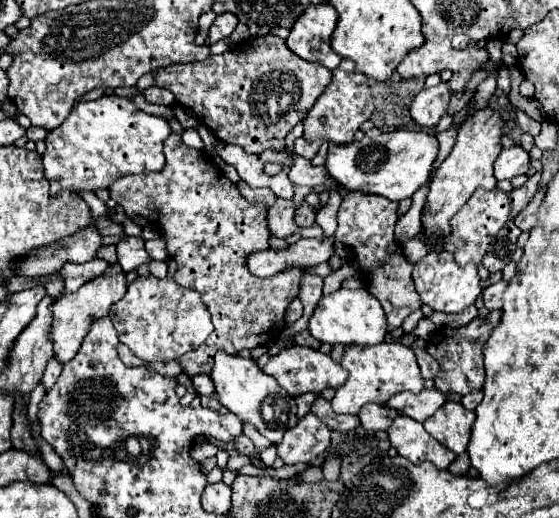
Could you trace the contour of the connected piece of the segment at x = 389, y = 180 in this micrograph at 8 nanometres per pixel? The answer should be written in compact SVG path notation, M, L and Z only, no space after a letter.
M393 131L381 133L375 139L363 137L361 141L345 145L329 143L325 167L343 191L361 191L367 195L387 197L389 201L401 201L427 183L437 153L439 143L427 131Z

